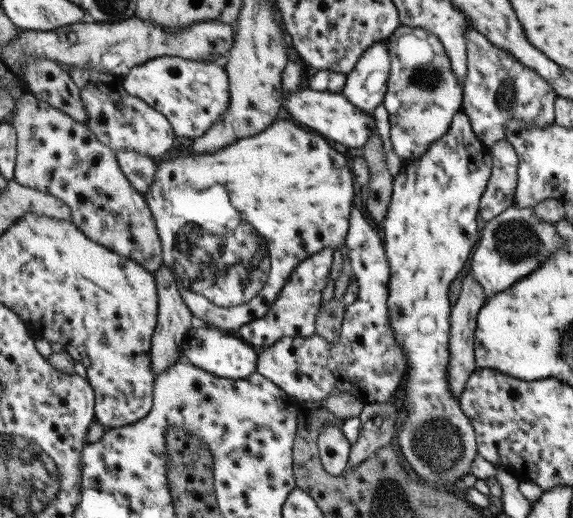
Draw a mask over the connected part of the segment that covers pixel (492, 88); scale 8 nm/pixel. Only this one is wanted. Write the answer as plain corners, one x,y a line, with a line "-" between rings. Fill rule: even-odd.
467,28
465,32
463,32
463,37
465,37
465,53
466,53
466,79
462,84
462,109
461,111
467,116
469,123
471,125
471,129
475,134
475,137
479,139
479,141
485,145
487,148
491,147
497,140
505,139
505,122
507,120
513,118
513,120
523,120
527,126
531,126
531,124
535,124
535,126
547,126
549,124
554,123
554,101
557,95
553,91
553,88
545,82
535,71
532,71
531,68
521,64
519,60
516,60
513,55
509,54
509,52
505,52
503,48
495,47
493,44
487,41
487,38
481,34
481,32
477,32
475,28

